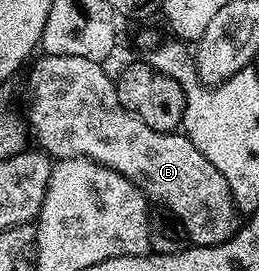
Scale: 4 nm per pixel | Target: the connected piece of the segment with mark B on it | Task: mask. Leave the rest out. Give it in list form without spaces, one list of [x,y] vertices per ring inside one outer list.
[[[44,54],[40,56],[40,59],[38,58],[31,63],[31,66],[33,65],[32,75],[28,78],[28,90],[32,95],[28,98],[26,122],[30,127],[31,133],[34,135],[35,141],[36,138],[40,141],[37,142],[39,149],[56,160],[61,158],[92,158],[95,162],[103,164],[103,166],[114,168],[122,176],[129,178],[139,190],[144,191],[145,195],[153,203],[159,204],[163,209],[171,210],[174,217],[184,226],[184,233],[189,243],[197,246],[217,246],[236,233],[238,227],[241,225],[242,218],[232,199],[230,184],[226,180],[226,176],[222,176],[222,172],[218,172],[218,168],[214,168],[214,164],[210,164],[210,160],[206,160],[206,156],[202,156],[202,152],[198,152],[198,148],[194,148],[194,144],[185,134],[182,132],[173,132],[170,134],[154,132],[154,128],[142,124],[142,120],[138,120],[138,116],[126,112],[126,108],[122,108],[122,104],[118,100],[118,92],[116,91],[116,83],[113,75],[108,75],[103,70],[105,67],[101,63],[95,62],[94,60],[82,60],[82,56],[50,56],[49,54]]]

